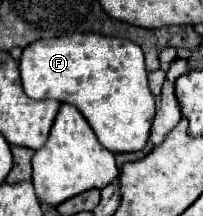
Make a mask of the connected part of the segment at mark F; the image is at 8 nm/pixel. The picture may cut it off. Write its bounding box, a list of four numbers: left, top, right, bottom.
[20,33,156,155]

